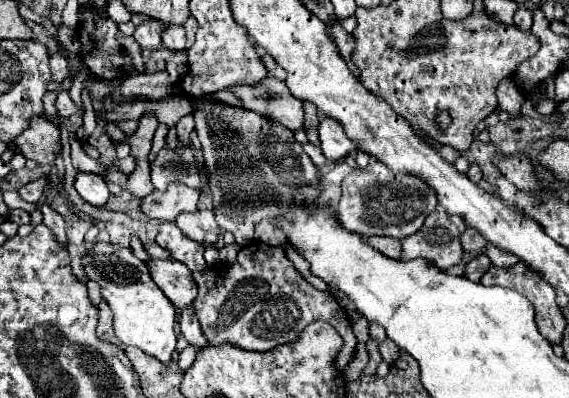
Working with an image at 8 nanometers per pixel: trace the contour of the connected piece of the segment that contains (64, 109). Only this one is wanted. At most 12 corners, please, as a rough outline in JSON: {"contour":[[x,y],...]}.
{"contour":[[68,91],[56,97],[56,109],[60,117],[70,117],[78,107],[70,99]]}

